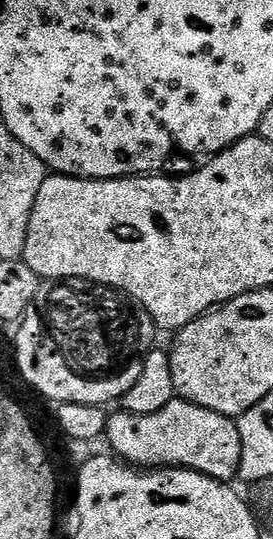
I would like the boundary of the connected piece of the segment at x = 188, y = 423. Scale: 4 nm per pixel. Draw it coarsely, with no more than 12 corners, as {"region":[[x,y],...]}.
{"region":[[180,400],[108,415],[122,462],[233,480],[234,419]]}

